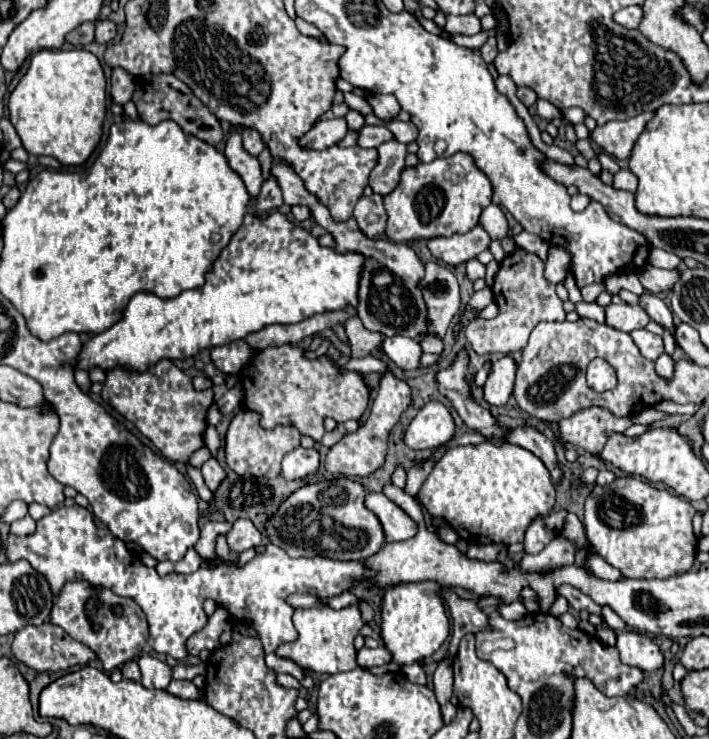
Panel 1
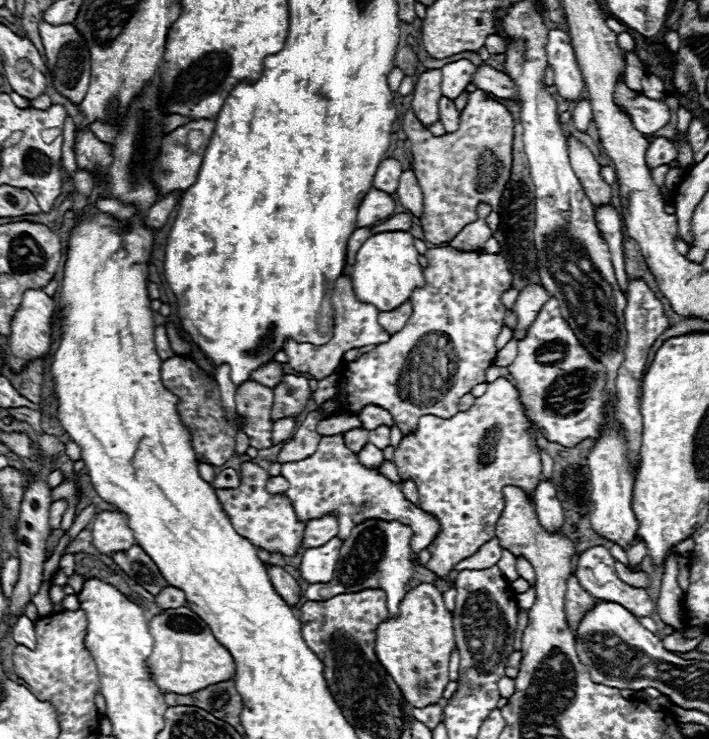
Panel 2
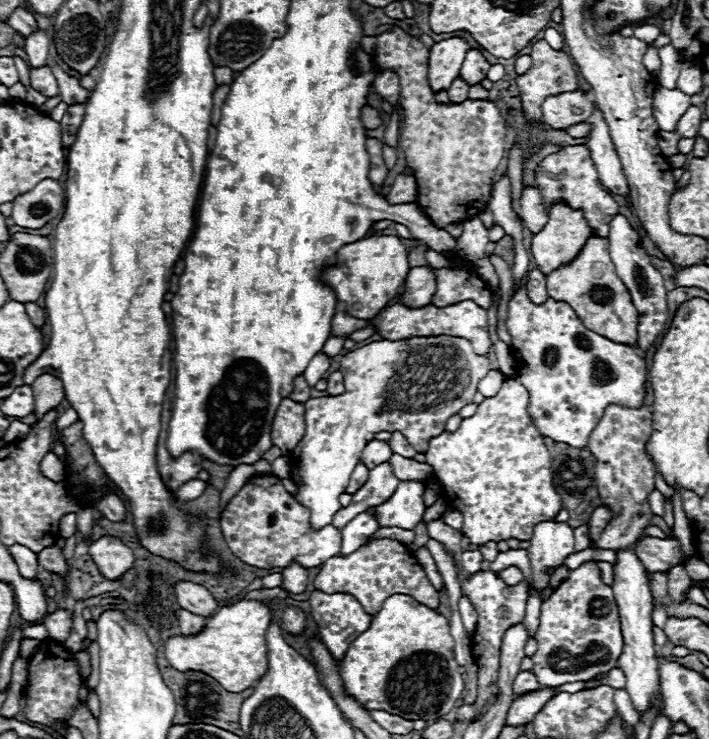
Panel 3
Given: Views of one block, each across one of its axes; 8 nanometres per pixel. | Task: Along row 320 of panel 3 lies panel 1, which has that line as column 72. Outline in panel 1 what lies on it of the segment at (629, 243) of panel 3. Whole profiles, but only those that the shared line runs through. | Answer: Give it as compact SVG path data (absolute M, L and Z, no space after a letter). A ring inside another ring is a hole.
M44 622L40 626L24 626L20 632L16 632L12 642L12 652L18 662L24 662L28 668L34 668L36 672L68 670L74 666L84 666L96 658L96 654L86 644L76 642L60 626L50 622Z

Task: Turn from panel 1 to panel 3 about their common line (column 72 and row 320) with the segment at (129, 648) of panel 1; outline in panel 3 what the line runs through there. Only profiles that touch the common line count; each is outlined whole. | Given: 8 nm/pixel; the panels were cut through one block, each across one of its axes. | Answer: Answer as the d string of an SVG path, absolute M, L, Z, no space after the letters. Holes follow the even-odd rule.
M588 238L578 254L578 260L554 270L548 276L548 296L558 302L568 302L588 330L594 330L614 342L638 348L638 310L634 308L630 292L618 278L610 260L608 238Z

